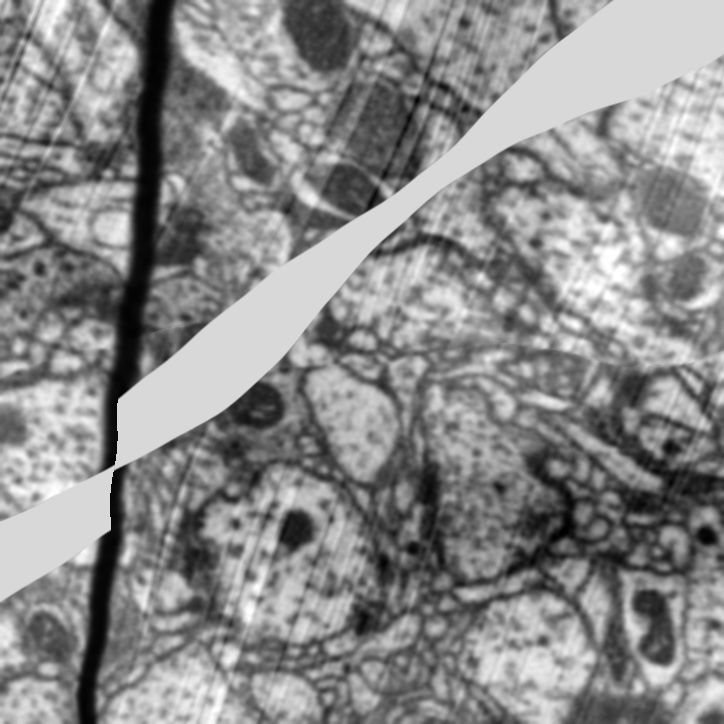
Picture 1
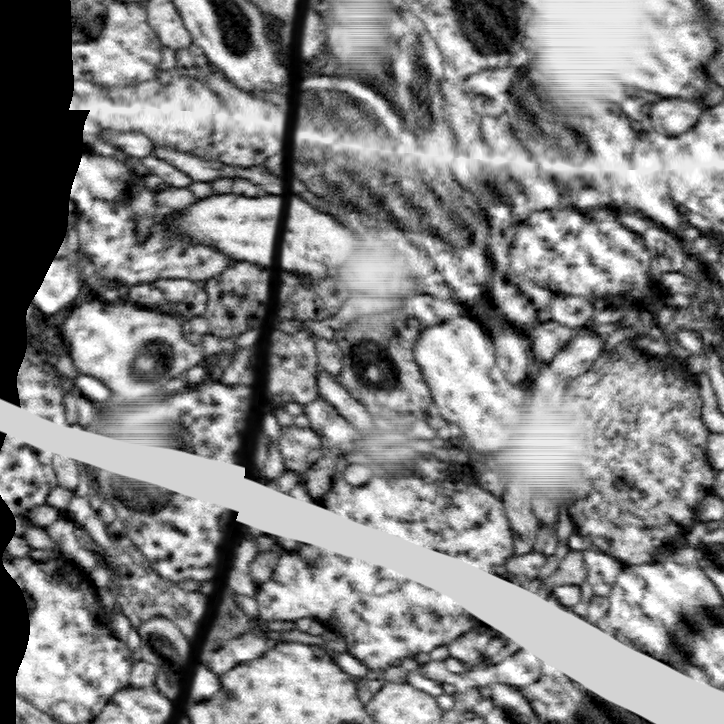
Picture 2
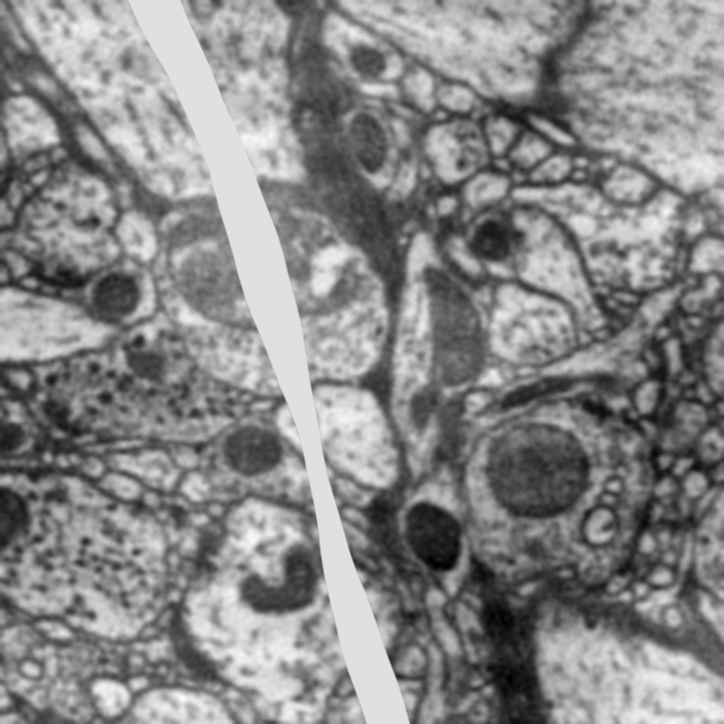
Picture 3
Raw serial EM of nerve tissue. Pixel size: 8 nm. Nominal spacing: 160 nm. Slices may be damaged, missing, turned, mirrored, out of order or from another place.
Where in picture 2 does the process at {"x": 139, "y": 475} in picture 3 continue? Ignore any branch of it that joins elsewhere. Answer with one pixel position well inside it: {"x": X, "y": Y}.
{"x": 284, "y": 368}

